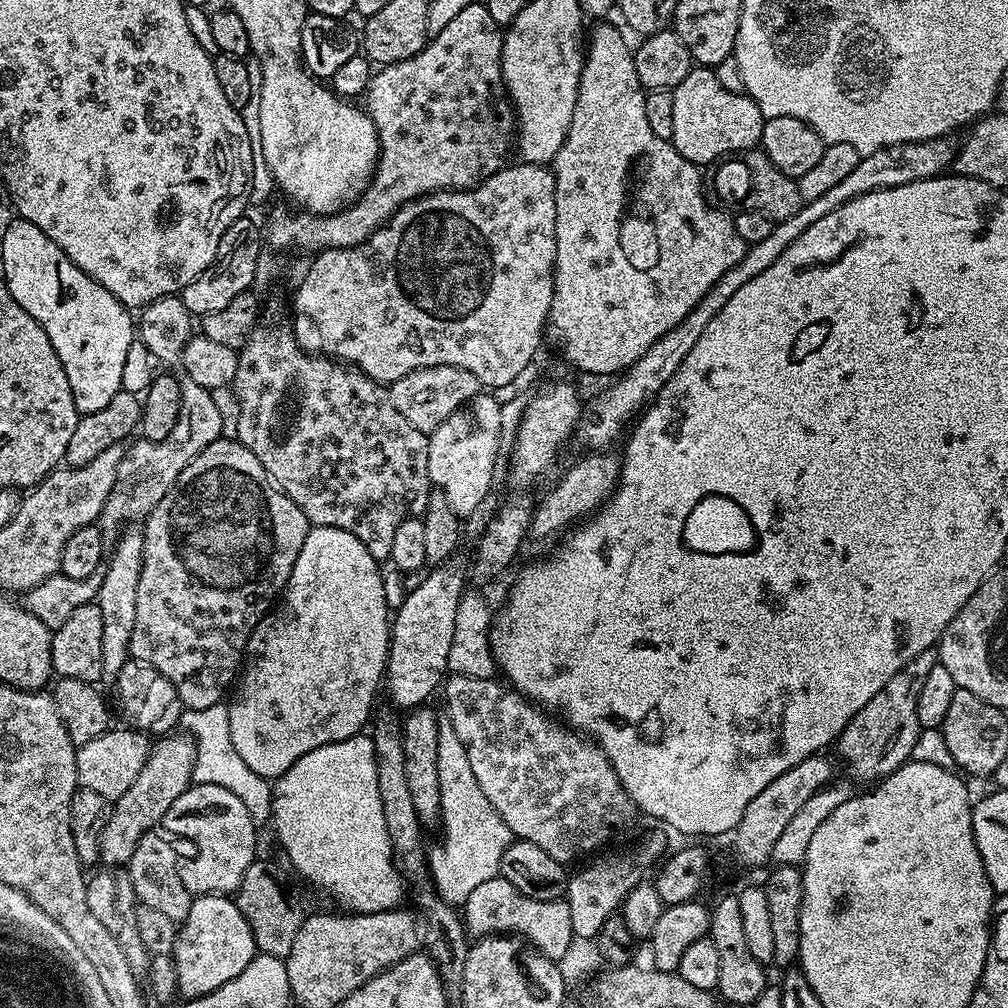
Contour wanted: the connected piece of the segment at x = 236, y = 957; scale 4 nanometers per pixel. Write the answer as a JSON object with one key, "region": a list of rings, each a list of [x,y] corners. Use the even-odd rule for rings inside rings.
{"region":[[[200,894],[195,897],[190,906],[190,914],[179,925],[176,933],[176,945],[171,950],[172,965],[176,967],[176,990],[184,1000],[197,1000],[218,986],[226,986],[230,978],[238,978],[246,966],[258,955],[256,939],[250,930],[250,922],[238,910],[235,899],[228,894]]]}

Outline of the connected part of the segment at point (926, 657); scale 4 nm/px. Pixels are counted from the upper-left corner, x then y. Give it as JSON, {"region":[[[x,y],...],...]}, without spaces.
{"region":[[[932,650],[906,662],[906,666],[902,666],[902,670],[898,670],[898,674],[894,674],[894,678],[890,678],[890,682],[886,682],[886,686],[882,686],[882,690],[878,690],[878,694],[874,694],[874,698],[870,698],[870,702],[866,702],[866,706],[862,706],[862,710],[858,710],[858,714],[854,714],[851,722],[844,727],[834,748],[848,763],[848,772],[853,776],[853,781],[875,781],[889,776],[913,759],[922,731],[918,716],[918,694],[922,694],[926,677],[937,663],[937,653]]]}

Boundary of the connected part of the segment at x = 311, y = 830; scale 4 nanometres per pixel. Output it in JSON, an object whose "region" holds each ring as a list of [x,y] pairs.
{"region":[[[371,735],[351,736],[342,742],[330,742],[326,746],[318,746],[318,750],[310,750],[310,754],[302,754],[302,758],[298,758],[298,762],[294,762],[294,766],[290,766],[290,770],[286,770],[286,774],[275,777],[272,789],[271,826],[276,831],[276,836],[280,839],[280,844],[284,847],[289,862],[312,883],[317,884],[320,888],[325,888],[330,895],[341,900],[348,907],[345,909],[352,912],[391,912],[399,905],[396,903],[404,896],[406,881],[393,857],[390,834],[386,830],[386,814],[383,813],[382,798],[378,792],[376,755],[374,754],[374,742]]]}

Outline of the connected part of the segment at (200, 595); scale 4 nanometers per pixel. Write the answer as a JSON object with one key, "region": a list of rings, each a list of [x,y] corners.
{"region":[[[221,438],[210,442],[210,446],[206,446],[206,450],[202,450],[202,454],[198,454],[198,458],[194,458],[194,462],[190,462],[190,466],[182,470],[182,474],[178,474],[174,486],[162,498],[162,502],[154,506],[148,519],[143,521],[144,557],[142,558],[142,578],[138,578],[138,607],[134,617],[134,630],[130,634],[128,647],[131,659],[149,664],[154,670],[158,670],[158,674],[166,677],[176,687],[178,698],[185,709],[197,712],[206,710],[206,706],[221,703],[225,699],[224,691],[231,684],[233,687],[241,671],[240,659],[245,659],[248,639],[252,637],[252,631],[256,629],[263,616],[269,615],[270,605],[288,585],[288,579],[294,570],[294,562],[298,562],[298,550],[302,550],[302,542],[306,542],[309,527],[306,514],[302,514],[300,507],[276,487],[272,477],[262,466],[262,462],[254,458],[254,454],[246,445],[235,438],[229,438],[229,440]]]}

